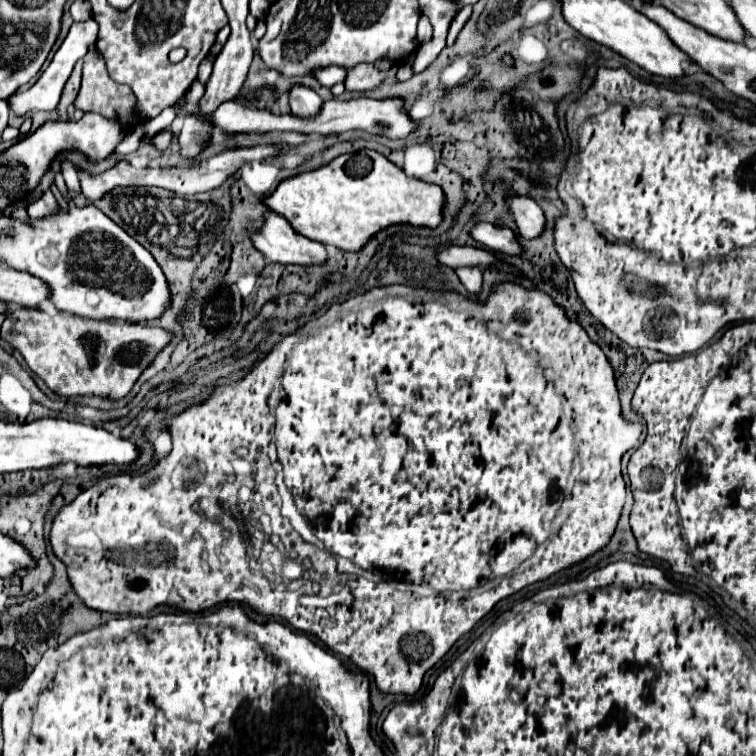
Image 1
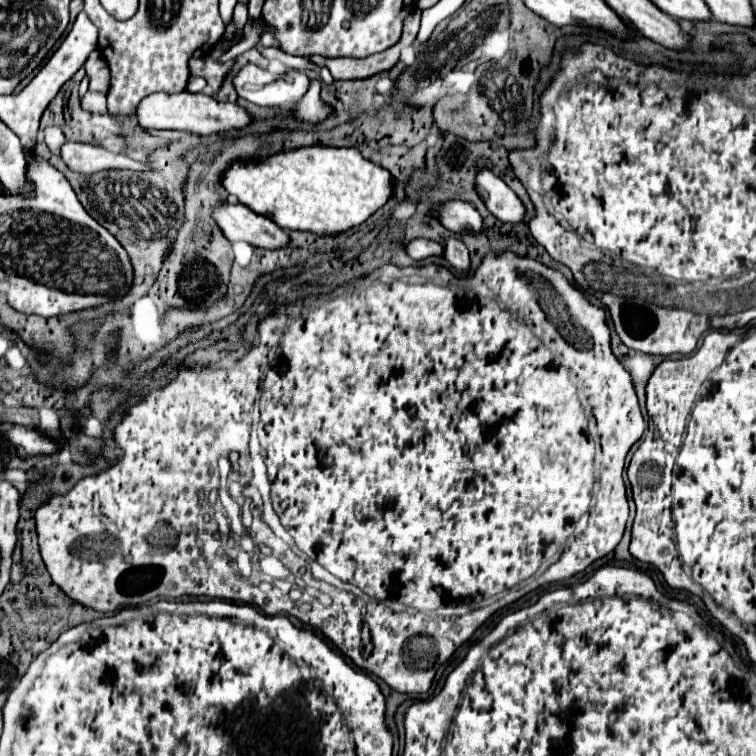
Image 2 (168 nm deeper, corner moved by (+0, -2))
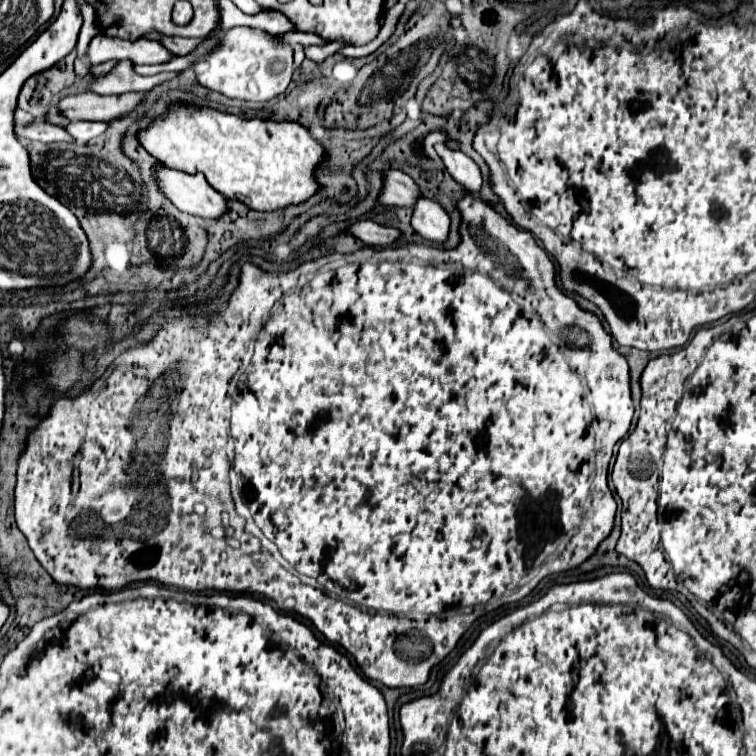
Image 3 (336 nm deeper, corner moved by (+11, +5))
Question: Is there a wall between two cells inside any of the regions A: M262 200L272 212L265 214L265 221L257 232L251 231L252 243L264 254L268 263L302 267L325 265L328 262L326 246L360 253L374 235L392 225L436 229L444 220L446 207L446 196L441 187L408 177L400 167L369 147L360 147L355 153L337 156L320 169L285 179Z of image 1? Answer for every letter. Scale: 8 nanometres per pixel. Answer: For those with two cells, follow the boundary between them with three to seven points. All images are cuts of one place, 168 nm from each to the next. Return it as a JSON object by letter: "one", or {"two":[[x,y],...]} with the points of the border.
{"A":{"two":[[272,212],[278,212],[300,233],[309,238],[314,238],[325,246]]}}

